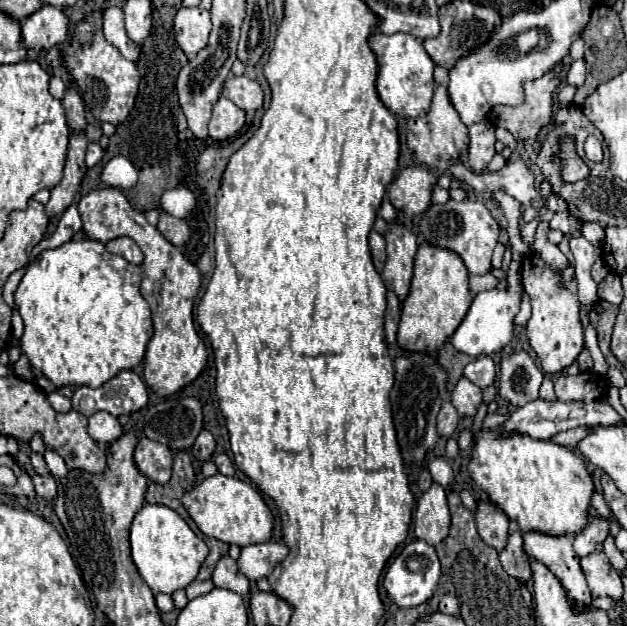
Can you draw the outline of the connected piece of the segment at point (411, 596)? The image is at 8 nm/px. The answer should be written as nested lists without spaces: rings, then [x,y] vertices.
[[[416,540],[416,542],[406,544],[404,550],[394,558],[394,562],[390,564],[390,568],[384,576],[384,588],[398,606],[412,608],[412,606],[420,606],[432,598],[432,594],[436,592],[436,586],[438,586],[438,578],[440,578],[440,560],[438,560],[436,550],[428,542]]]

